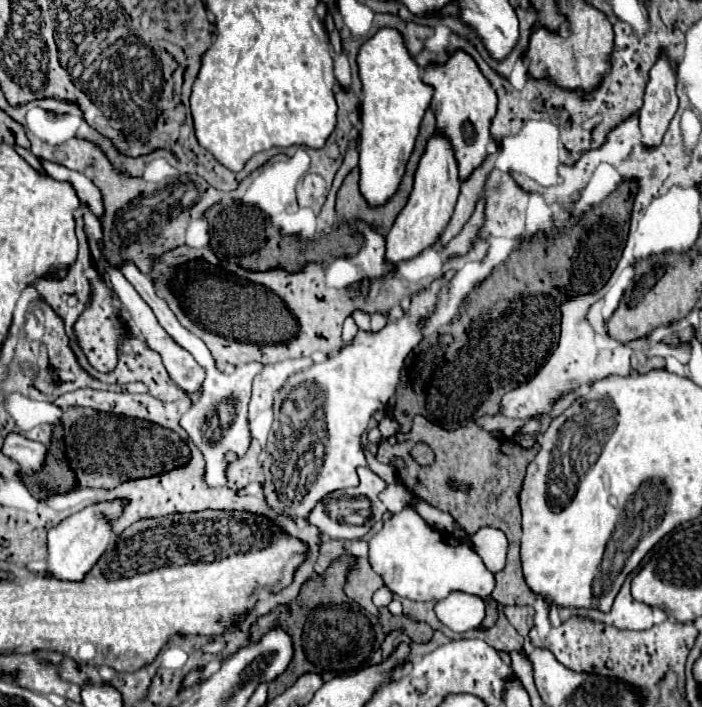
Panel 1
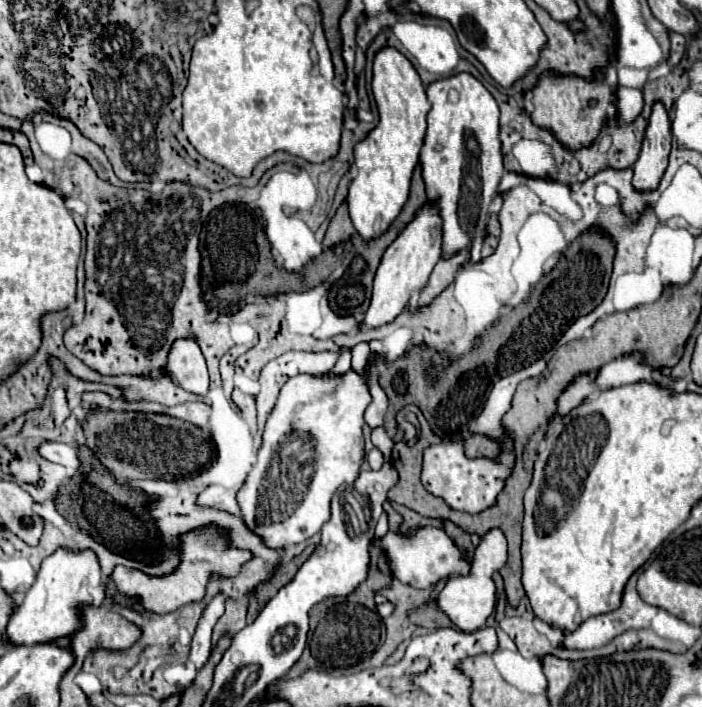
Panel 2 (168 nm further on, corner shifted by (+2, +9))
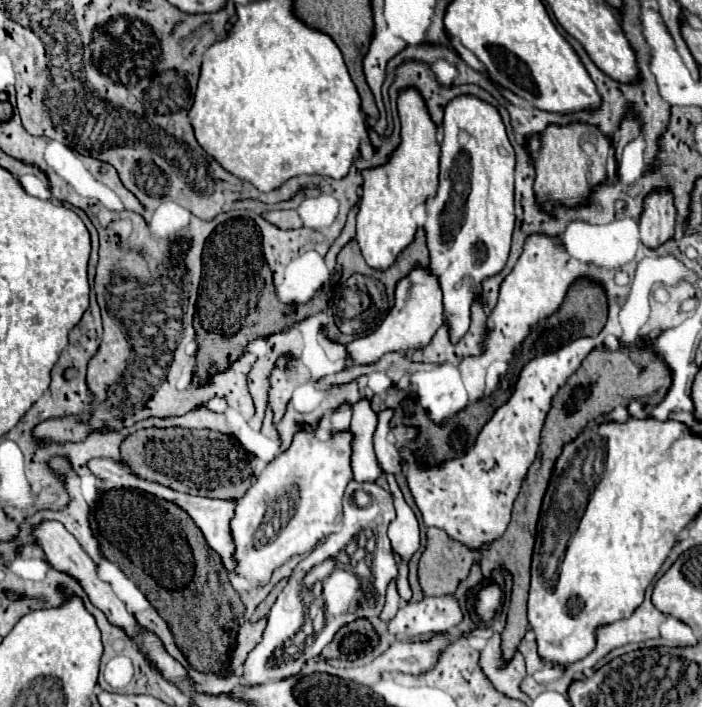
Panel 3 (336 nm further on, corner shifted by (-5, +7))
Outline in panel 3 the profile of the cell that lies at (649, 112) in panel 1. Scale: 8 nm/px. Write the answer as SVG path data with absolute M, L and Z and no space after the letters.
M652 190L644 198L640 236L648 248L656 248L676 234L676 208L670 190Z

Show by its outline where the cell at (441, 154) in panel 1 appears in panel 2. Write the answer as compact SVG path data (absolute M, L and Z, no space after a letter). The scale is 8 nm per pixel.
M425 204L417 218L413 222L407 224L407 228L397 236L397 240L387 248L387 252L383 254L383 260L377 268L375 274L375 284L373 284L373 298L371 298L371 306L365 314L363 326L367 328L379 328L383 324L393 322L401 312L405 312L411 304L411 296L415 292L421 292L427 282L429 276L435 268L435 264L441 258L441 220L439 220L439 212L435 206Z

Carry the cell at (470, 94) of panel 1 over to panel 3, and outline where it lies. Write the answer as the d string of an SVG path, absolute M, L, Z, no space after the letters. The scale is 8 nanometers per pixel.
M460 94L452 98L444 108L442 120L442 152L440 152L440 184L432 198L426 200L428 220L424 224L430 270L440 280L444 294L444 318L450 326L452 342L466 334L470 324L470 304L478 294L486 276L498 274L510 252L510 240L514 230L514 148L508 140L500 112L486 100L474 94Z

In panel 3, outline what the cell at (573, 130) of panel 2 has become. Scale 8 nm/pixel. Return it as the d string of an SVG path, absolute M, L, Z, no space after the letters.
M548 124L540 136L540 148L536 158L534 192L538 194L538 202L542 202L546 208L550 208L550 204L580 204L582 198L586 198L586 194L590 192L590 186L606 178L608 150L608 136L602 134L602 130L594 124Z

